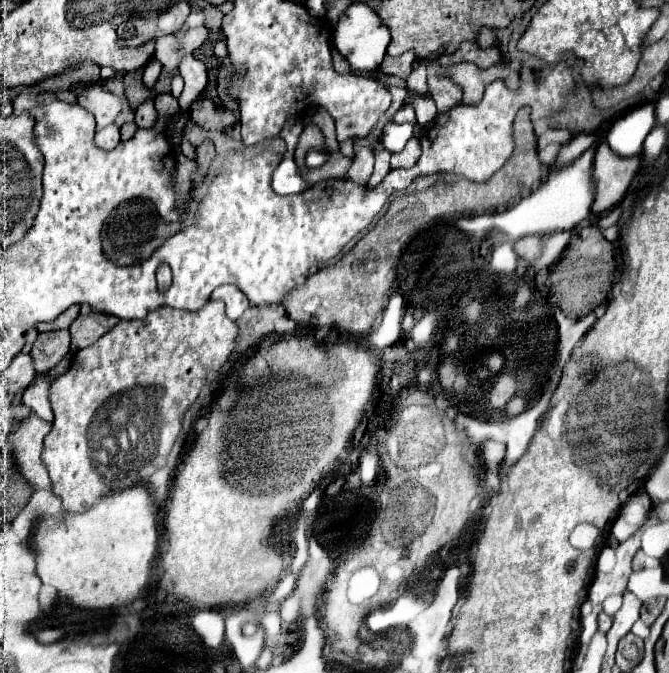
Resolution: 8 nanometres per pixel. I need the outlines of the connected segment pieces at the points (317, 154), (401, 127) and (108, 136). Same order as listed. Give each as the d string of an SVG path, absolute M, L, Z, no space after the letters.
M309 150L305 156L305 168L319 168L327 162L327 154L323 154L321 150Z
M387 122L381 130L381 142L383 142L384 149L390 152L403 150L411 136L413 136L413 124Z
M115 124L99 130L95 134L95 144L101 148L101 150L111 150L119 144L119 128Z

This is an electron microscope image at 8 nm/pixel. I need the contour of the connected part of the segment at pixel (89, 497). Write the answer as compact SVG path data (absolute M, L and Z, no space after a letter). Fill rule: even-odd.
M209 300L195 312L161 306L151 310L143 322L119 320L119 324L95 344L75 352L69 370L51 384L49 400L55 420L51 434L45 436L41 454L43 466L53 482L53 492L61 498L65 512L79 514L89 510L99 498L147 482L153 472L165 466L173 442L181 432L185 412L227 362L235 350L237 334L239 326L235 320L227 318L225 304L221 300ZM131 430L137 438L131 438Z

